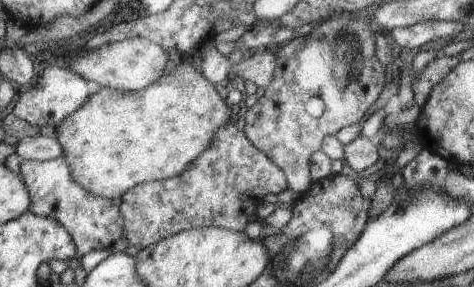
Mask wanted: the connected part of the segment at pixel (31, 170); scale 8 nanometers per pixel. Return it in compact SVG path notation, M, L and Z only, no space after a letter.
M63 157L41 162L23 160L20 163L20 176L31 199L27 212L39 217L50 217L60 223L74 243L75 259L80 259L91 249L110 247L121 236L123 219L119 215L118 206L113 205L110 199L91 195L89 191L79 187L79 183L71 179L71 167Z

